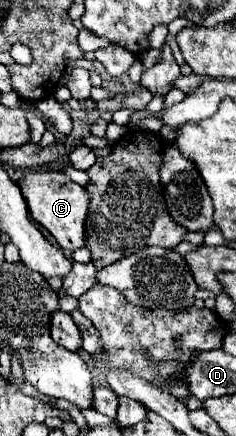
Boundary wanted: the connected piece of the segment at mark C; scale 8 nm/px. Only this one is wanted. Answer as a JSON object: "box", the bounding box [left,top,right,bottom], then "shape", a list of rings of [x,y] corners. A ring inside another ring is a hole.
{"box":[20,170,88,252],"shape":[[[62,170],[50,172],[32,172],[20,180],[22,194],[30,208],[32,218],[42,224],[60,244],[62,250],[74,252],[86,242],[86,218],[88,218],[88,190],[72,182]]]}

